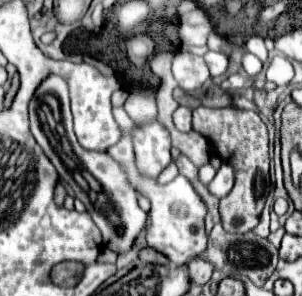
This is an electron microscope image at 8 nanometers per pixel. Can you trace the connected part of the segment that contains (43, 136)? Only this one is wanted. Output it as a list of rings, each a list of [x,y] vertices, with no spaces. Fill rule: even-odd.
[[[50,74],[34,92],[30,100],[30,132],[34,140],[42,146],[48,160],[54,164],[60,180],[74,190],[74,196],[80,198],[86,210],[92,214],[96,226],[104,236],[104,244],[118,254],[126,252],[144,228],[146,212],[138,206],[136,192],[126,182],[120,166],[112,162],[110,156],[102,156],[102,152],[88,152],[78,144],[72,130],[68,84],[62,76]]]

